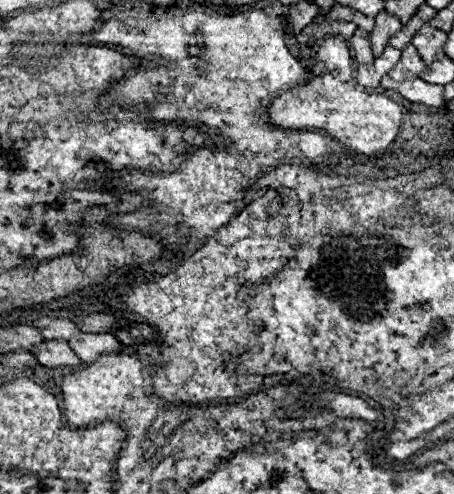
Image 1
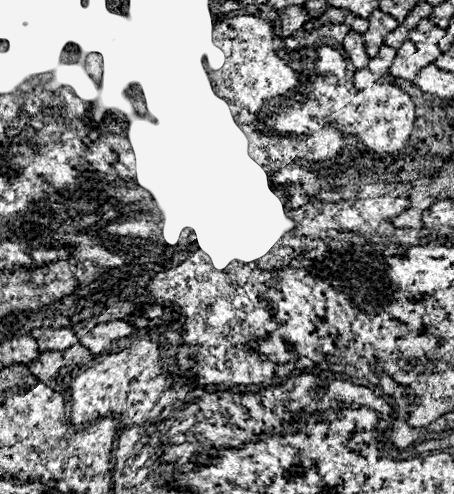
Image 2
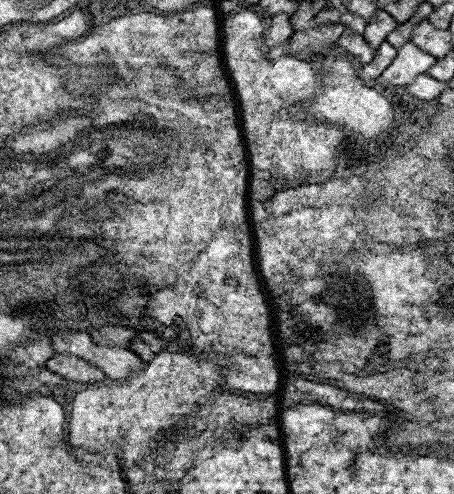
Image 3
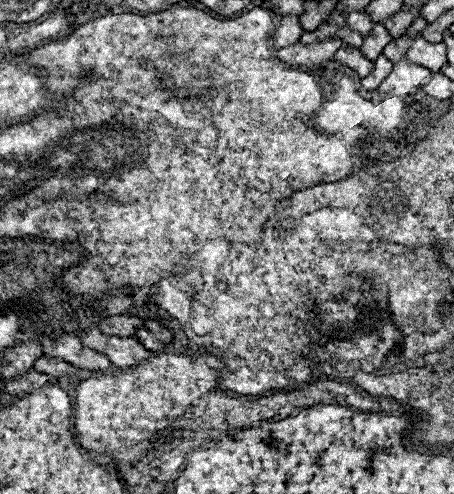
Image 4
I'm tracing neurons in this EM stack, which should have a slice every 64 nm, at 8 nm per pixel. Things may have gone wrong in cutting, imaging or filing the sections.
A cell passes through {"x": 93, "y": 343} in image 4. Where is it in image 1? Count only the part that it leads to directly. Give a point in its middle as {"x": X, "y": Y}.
{"x": 49, "y": 328}

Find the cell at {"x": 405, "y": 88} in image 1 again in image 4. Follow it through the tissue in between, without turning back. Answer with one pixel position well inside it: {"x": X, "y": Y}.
{"x": 442, "y": 89}

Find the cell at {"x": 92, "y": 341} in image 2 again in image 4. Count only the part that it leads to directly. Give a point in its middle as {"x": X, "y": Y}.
{"x": 126, "y": 353}

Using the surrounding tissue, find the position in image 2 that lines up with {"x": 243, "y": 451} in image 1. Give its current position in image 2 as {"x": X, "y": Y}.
{"x": 256, "y": 443}

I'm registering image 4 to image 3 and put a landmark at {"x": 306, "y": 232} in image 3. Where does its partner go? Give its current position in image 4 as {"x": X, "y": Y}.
{"x": 325, "y": 232}

